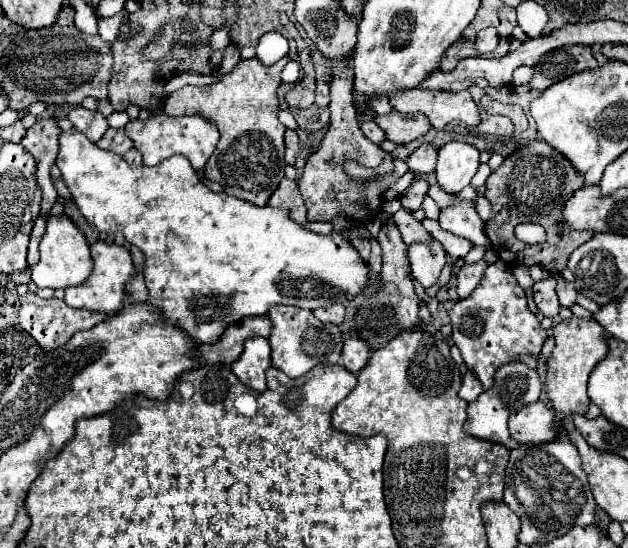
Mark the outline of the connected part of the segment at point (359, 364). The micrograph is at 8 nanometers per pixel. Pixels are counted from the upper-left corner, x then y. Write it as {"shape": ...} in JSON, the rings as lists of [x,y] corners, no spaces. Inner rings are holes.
{"shape":[[[351,337],[351,339],[345,341],[345,347],[343,347],[343,367],[347,371],[357,375],[365,367],[369,357],[371,357],[371,349],[369,349],[369,345],[365,341],[361,341],[357,337]]]}

